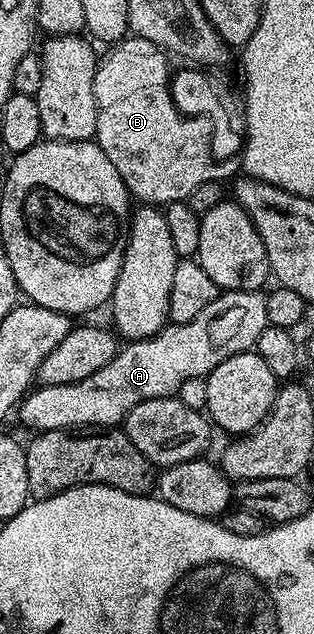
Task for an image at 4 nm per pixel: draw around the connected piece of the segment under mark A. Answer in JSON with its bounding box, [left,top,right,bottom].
[19,290,268,432]

